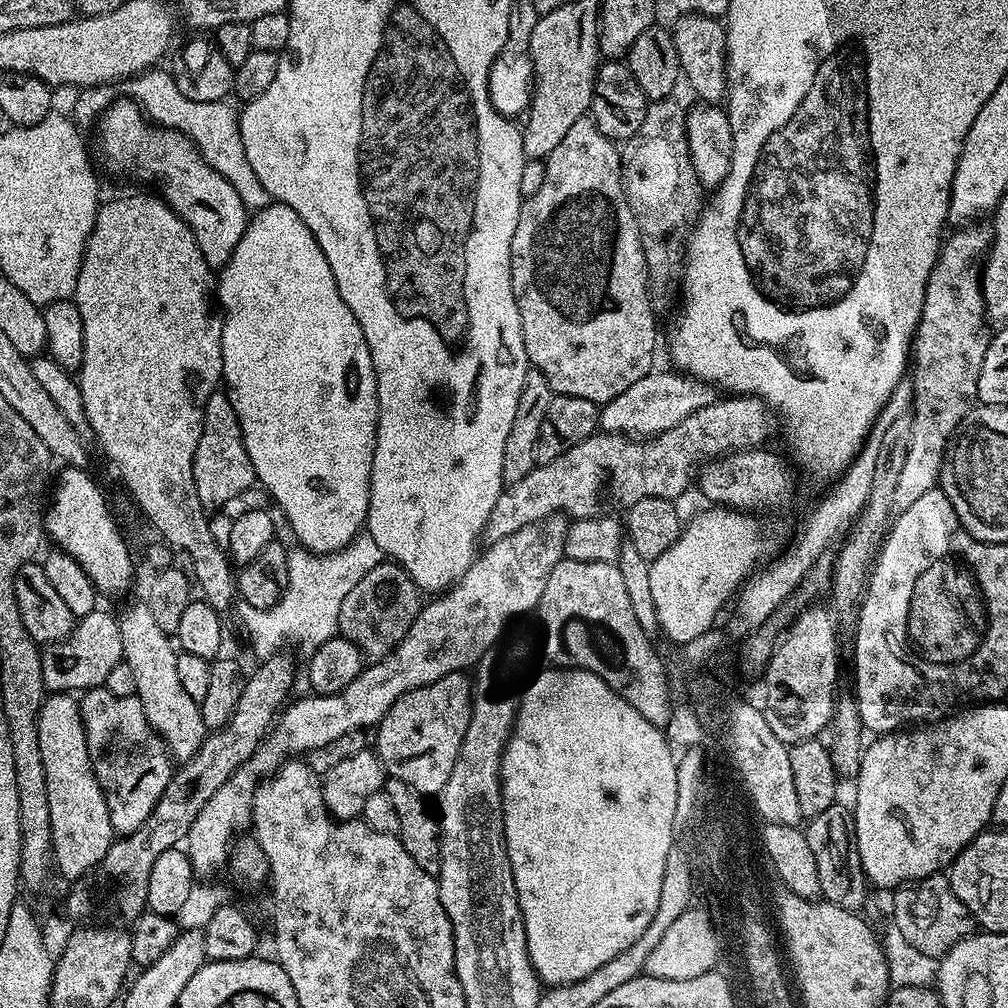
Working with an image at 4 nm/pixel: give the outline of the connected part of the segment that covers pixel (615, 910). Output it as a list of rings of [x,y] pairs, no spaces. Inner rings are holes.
[[[548,666],[545,672],[538,673],[530,680],[519,697],[516,724],[508,737],[504,757],[500,759],[504,837],[508,840],[508,857],[514,874],[514,886],[518,890],[518,906],[524,919],[530,962],[541,985],[573,984],[629,948],[640,937],[642,930],[650,926],[654,910],[658,910],[658,898],[662,894],[662,870],[666,870],[666,854],[670,850],[674,830],[674,806],[678,802],[678,761],[671,757],[665,733],[646,722],[646,718],[642,718],[642,714],[638,714],[630,702],[623,700],[611,686],[592,672],[586,672],[583,668]]]

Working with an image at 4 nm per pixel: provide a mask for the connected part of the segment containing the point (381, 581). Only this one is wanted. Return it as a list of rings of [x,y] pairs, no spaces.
[[[395,562],[379,564],[354,586],[354,590],[350,590],[350,594],[346,594],[342,610],[338,610],[339,635],[354,642],[365,661],[381,660],[402,642],[421,607],[422,593],[405,568]]]

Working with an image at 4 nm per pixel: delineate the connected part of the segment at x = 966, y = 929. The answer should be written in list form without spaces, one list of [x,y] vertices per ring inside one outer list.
[[[937,874],[915,881],[911,886],[895,889],[891,919],[902,930],[906,942],[923,954],[939,958],[951,950],[959,940],[973,935],[974,921],[970,910],[954,894],[947,875]]]

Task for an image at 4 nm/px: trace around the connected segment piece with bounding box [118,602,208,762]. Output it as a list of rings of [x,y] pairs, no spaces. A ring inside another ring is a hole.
[[[147,603],[132,604],[124,613],[119,613],[122,630],[123,663],[134,670],[136,695],[146,710],[146,718],[154,731],[163,738],[164,744],[175,761],[183,762],[193,757],[201,748],[207,729],[202,722],[198,701],[186,694],[178,678],[176,665],[177,645],[173,637],[154,622]]]

